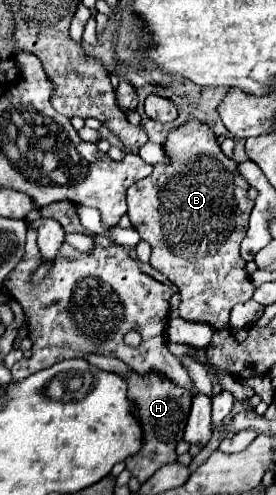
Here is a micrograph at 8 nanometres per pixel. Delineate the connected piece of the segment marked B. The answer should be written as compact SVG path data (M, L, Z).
M188 121L180 129L174 129L166 139L164 149L172 163L154 165L150 177L140 179L128 189L128 217L140 237L152 245L150 265L178 287L182 297L178 307L180 317L208 323L214 331L222 331L228 327L232 307L248 301L256 289L246 273L246 261L240 257L240 243L248 231L248 215L254 207L254 201L248 199L250 187L236 175L236 163L222 153L214 133L204 123Z

